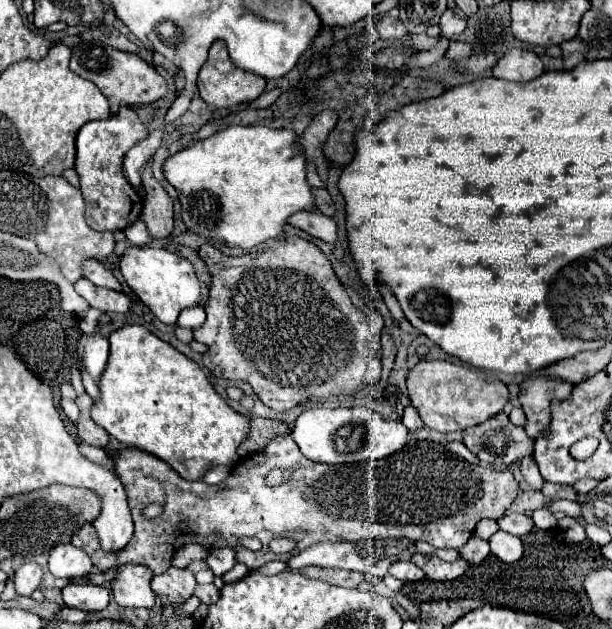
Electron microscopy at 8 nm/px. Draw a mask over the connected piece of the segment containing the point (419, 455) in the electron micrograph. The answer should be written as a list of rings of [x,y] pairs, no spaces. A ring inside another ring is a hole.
[[[290,435],[276,437],[268,443],[268,447],[262,453],[254,453],[246,459],[242,459],[230,473],[226,481],[220,485],[208,485],[204,481],[186,481],[182,479],[172,467],[168,467],[162,459],[138,451],[138,449],[124,449],[116,455],[116,473],[120,475],[122,485],[126,487],[128,505],[134,519],[134,537],[124,551],[118,551],[116,555],[104,555],[100,551],[100,543],[96,539],[94,527],[88,523],[84,525],[74,537],[72,545],[86,551],[100,571],[106,571],[110,567],[120,567],[124,563],[134,565],[146,565],[154,573],[160,573],[170,567],[170,557],[176,549],[180,549],[186,543],[202,543],[208,549],[220,549],[220,547],[232,547],[238,553],[238,561],[246,563],[248,569],[258,569],[260,565],[282,559],[288,561],[290,555],[276,555],[270,551],[268,543],[274,537],[292,537],[298,541],[296,553],[310,547],[312,543],[320,541],[360,541],[360,539],[400,539],[406,537],[410,541],[426,541],[432,547],[452,547],[460,549],[474,533],[474,527],[480,519],[500,519],[506,509],[510,507],[512,499],[516,497],[518,483],[512,477],[510,471],[496,471],[486,469],[476,463],[468,463],[460,455],[450,453],[444,445],[436,441],[420,441],[416,437],[410,437],[408,443],[394,455],[380,459],[380,461],[364,461],[364,463],[352,463],[352,465],[322,465],[306,459]],[[284,467],[294,469],[292,479],[280,487],[268,487],[264,485],[264,477],[268,471]],[[148,503],[162,503],[164,513],[156,519],[144,519],[142,509]],[[242,537],[254,537],[262,543],[262,549],[258,553],[248,551],[240,545]]]

